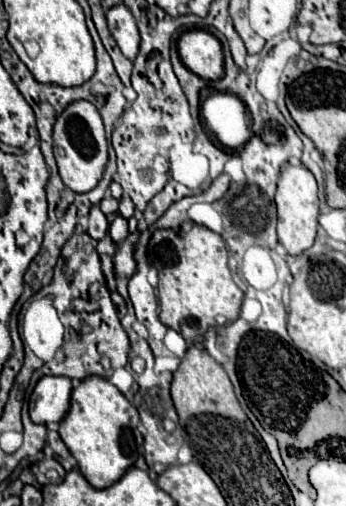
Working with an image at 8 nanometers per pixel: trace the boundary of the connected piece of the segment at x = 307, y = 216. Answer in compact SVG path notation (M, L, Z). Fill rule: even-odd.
M285 165L279 175L277 193L275 193L275 205L277 205L277 235L279 243L287 249L289 255L299 255L307 251L313 245L315 233L317 233L317 215L319 215L319 199L317 199L317 181L313 173L303 165Z

